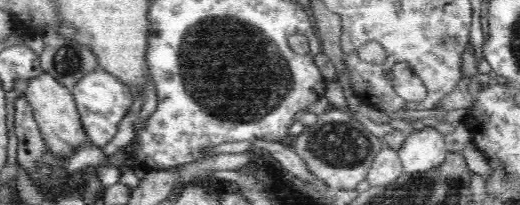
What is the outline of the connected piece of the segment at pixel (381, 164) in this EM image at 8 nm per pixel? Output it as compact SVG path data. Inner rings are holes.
M384 145L375 155L366 179L371 186L383 186L395 181L403 174L404 167L397 150Z

